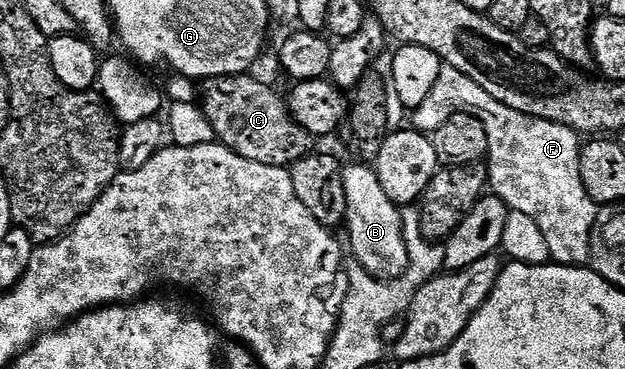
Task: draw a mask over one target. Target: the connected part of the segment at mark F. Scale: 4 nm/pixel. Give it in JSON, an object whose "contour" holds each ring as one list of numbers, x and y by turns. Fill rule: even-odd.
{"contour":[[470,75,447,76,439,81,432,95,420,103,420,107,413,110,413,128,420,133,432,135,452,114,466,110,477,114,488,131,488,185,492,193,501,198,515,213,529,215,536,219,540,231,544,231,544,237,548,239,550,256,560,265,585,266,592,257,592,238,596,233,596,222,598,220,599,206,594,204,582,178,580,169,580,155,582,145,580,137,575,130,561,121,546,121,543,117,530,117,527,113,518,117,520,110,510,113,514,107,508,103,505,109,502,106,507,103,502,97,493,97,482,84]]}

